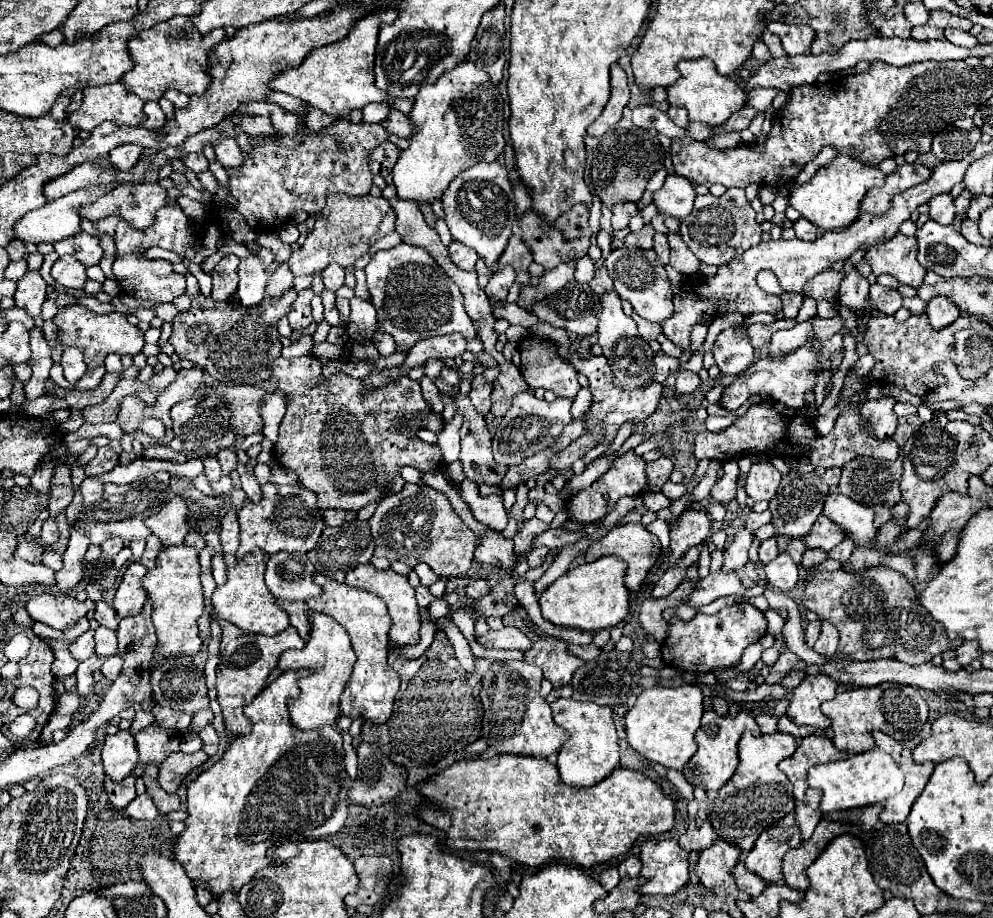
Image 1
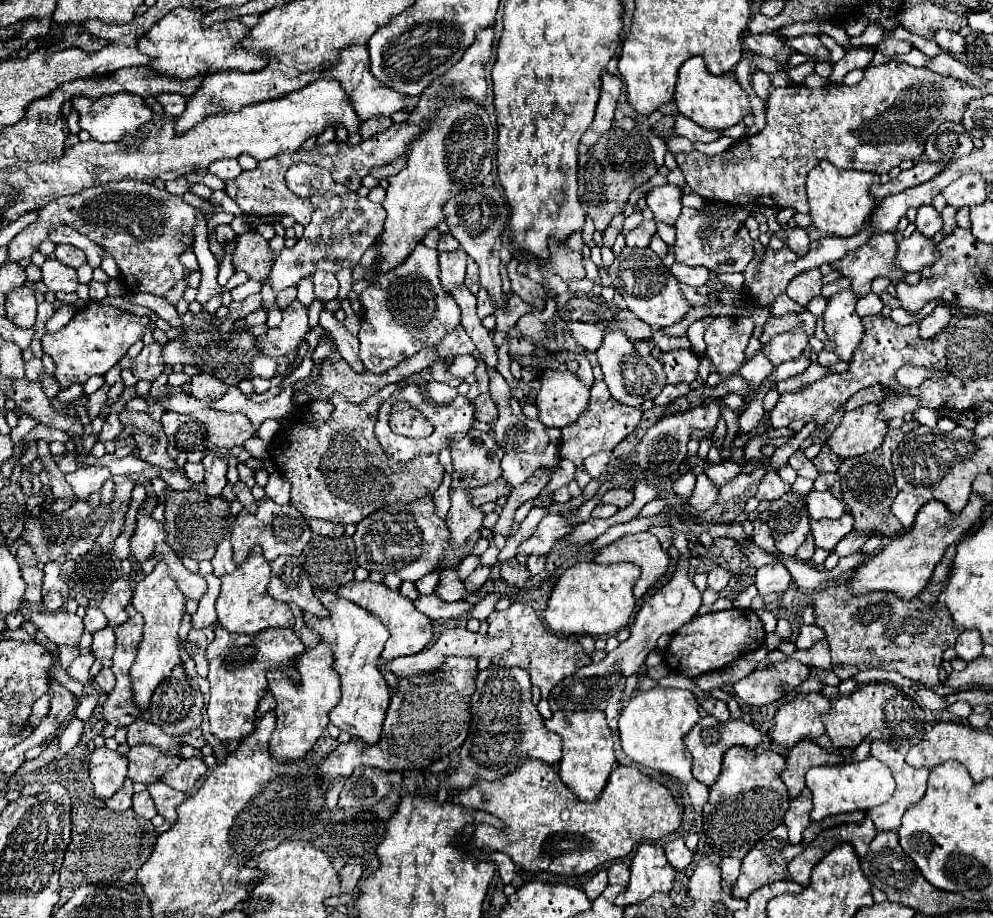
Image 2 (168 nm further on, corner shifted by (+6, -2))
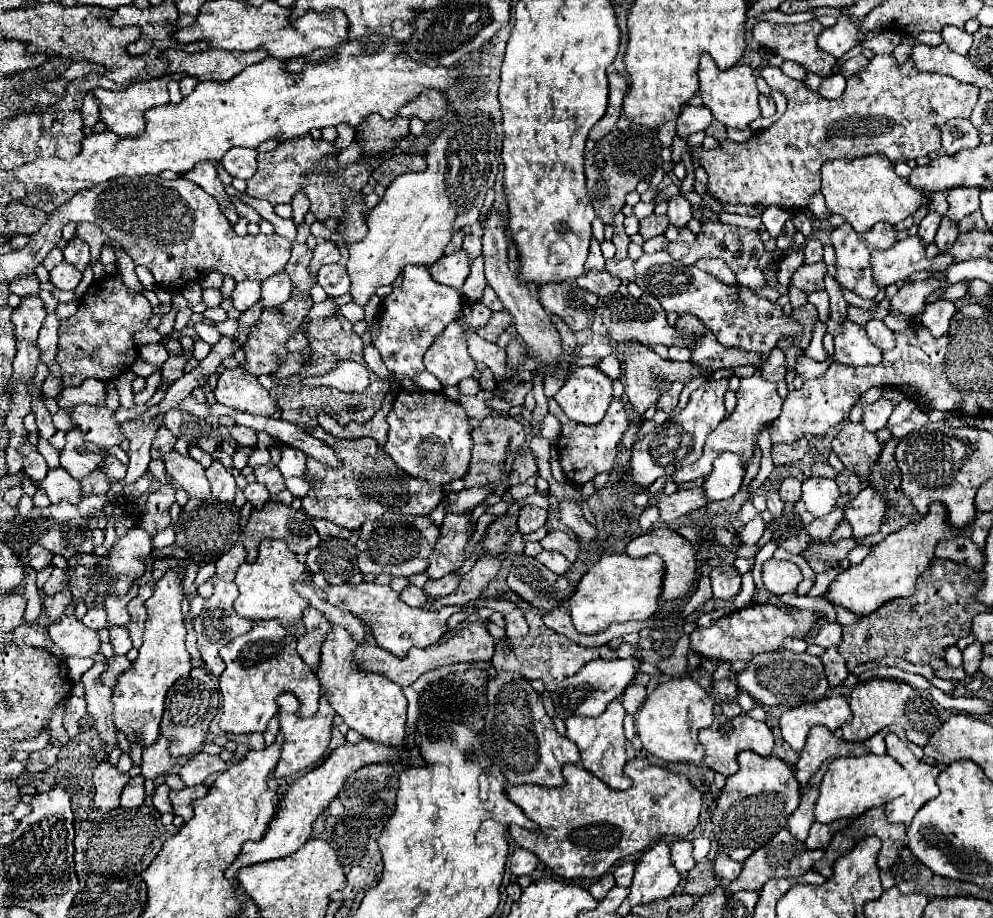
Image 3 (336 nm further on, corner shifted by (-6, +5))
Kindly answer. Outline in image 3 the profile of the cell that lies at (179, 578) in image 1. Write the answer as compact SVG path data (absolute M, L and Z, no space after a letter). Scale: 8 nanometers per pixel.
M174 569L166 571L166 575L156 583L152 597L146 601L148 619L144 631L144 643L138 651L136 661L132 661L130 669L126 669L114 687L114 723L116 729L122 731L130 741L140 741L142 747L148 747L160 735L160 719L164 711L164 697L170 685L180 679L188 677L190 653L186 651L186 627L182 615L182 585L180 577Z

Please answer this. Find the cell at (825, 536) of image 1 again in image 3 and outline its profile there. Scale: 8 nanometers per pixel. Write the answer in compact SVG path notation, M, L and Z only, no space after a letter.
M866 487L846 505L844 521L850 523L852 537L862 539L878 531L878 525L884 521L884 515L886 515L884 501L872 487Z

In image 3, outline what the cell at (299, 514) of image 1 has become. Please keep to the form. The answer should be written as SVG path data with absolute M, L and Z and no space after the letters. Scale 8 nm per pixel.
M268 501L262 509L252 509L252 515L246 523L246 529L244 529L244 547L248 551L248 557L246 561L254 561L256 555L258 555L258 545L262 539L280 539L284 541L292 553L306 553L308 549L316 547L320 543L320 537L318 537L318 531L314 529L312 525L312 519L306 515L306 511L294 511L292 507L284 505L284 503L278 503L278 501Z

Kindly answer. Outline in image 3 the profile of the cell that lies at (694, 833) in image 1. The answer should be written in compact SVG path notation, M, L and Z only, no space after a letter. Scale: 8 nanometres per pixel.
M676 839L672 841L672 863L680 871L680 875L688 873L696 861L692 857L692 843L686 839Z

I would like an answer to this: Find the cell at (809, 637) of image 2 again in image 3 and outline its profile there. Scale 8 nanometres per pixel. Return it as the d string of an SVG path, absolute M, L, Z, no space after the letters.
M826 621L826 623L818 629L818 633L816 633L816 637L814 637L814 643L820 645L820 647L838 647L840 639L842 639L842 625L838 625L838 623L828 623L828 621Z

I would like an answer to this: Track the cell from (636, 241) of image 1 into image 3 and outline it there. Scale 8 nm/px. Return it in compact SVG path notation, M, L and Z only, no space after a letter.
M650 215L646 219L640 219L640 235L644 237L644 241L662 235L668 227L668 219L666 215Z

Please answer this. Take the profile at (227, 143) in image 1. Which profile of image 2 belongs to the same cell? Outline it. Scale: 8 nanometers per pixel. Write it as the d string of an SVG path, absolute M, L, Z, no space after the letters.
M222 158L222 160L218 160L218 162L212 162L212 164L208 166L208 170L210 170L214 176L222 178L222 180L234 180L234 178L238 178L240 172L242 172L242 168L240 168L240 164L238 164L236 158Z

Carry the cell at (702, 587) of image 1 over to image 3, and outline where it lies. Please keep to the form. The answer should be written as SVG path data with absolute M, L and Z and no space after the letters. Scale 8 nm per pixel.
M628 657L628 659L594 659L590 663L586 663L576 675L566 677L556 691L552 693L552 701L554 701L554 709L558 713L560 719L574 715L584 715L584 717L598 717L600 713L604 713L606 705L614 699L620 699L624 689L634 681L636 673L640 671L640 661L636 657Z

